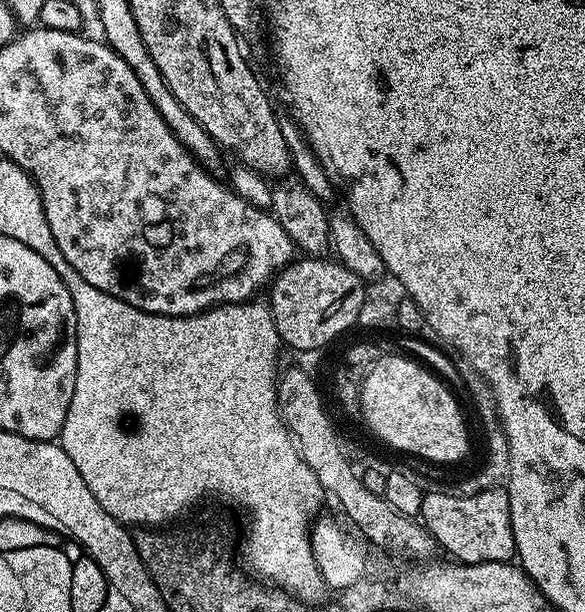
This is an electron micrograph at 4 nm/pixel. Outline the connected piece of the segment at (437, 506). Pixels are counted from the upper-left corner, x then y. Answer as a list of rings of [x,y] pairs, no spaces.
[[[507,488],[483,490],[480,494],[465,497],[456,491],[425,492],[419,520],[432,534],[437,546],[443,551],[445,549],[449,553],[447,556],[457,562],[477,565],[487,561],[511,562],[516,557]]]

